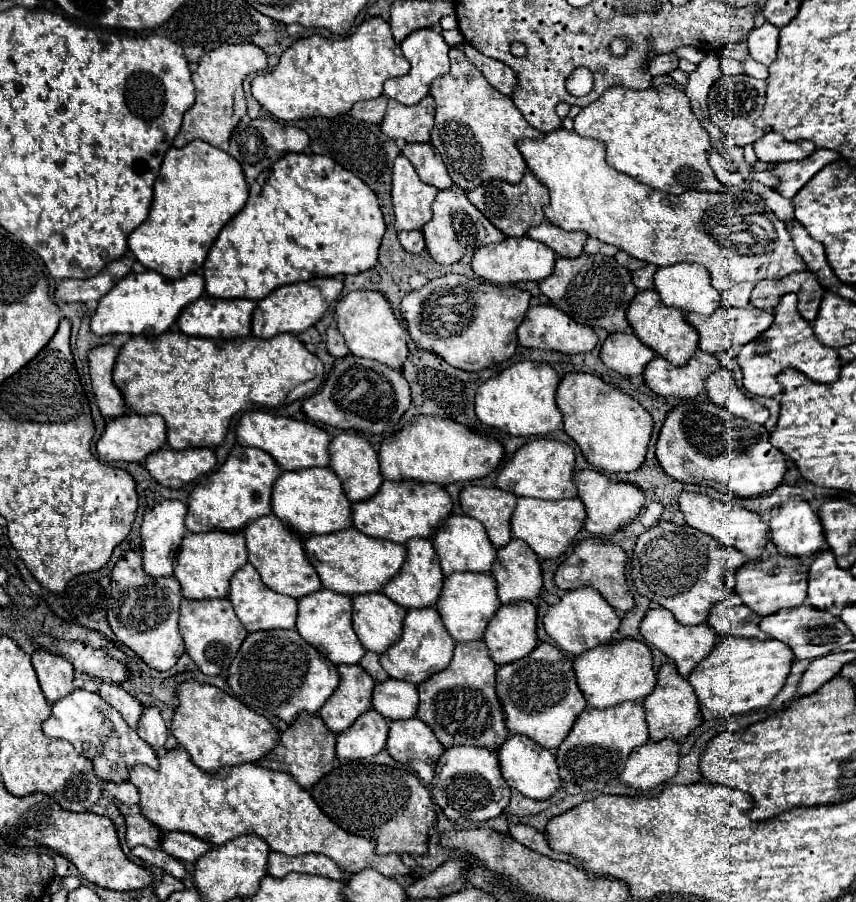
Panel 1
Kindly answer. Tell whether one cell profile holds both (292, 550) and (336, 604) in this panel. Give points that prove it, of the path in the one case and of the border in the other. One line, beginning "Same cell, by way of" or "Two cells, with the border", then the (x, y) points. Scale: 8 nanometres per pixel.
Two cells, with the border (297, 600), (301, 600), (302, 597), (305, 597), (310, 593), (315, 593), (316, 591), (319, 591), (323, 588)

